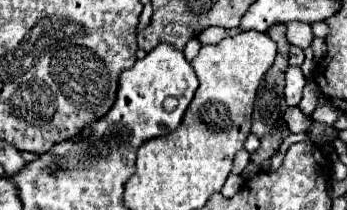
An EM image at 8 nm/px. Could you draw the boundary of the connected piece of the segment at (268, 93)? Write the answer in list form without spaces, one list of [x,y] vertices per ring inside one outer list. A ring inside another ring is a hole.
[[[271,25],[267,29],[267,35],[277,43],[277,57],[271,69],[265,73],[259,95],[255,101],[253,111],[253,127],[251,131],[261,137],[269,133],[275,123],[281,119],[283,111],[283,89],[285,89],[285,71],[287,71],[287,59],[289,59],[289,41],[285,37],[287,29],[285,25]]]

